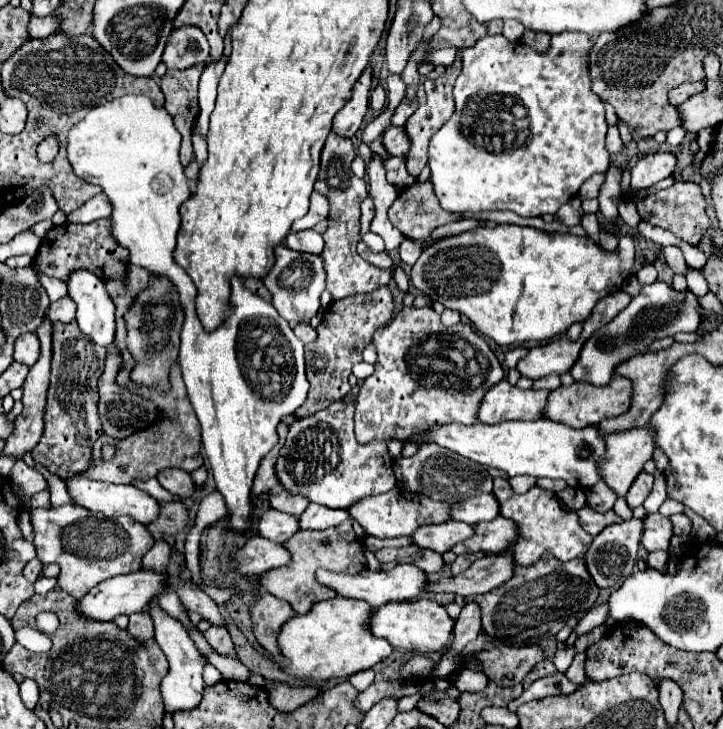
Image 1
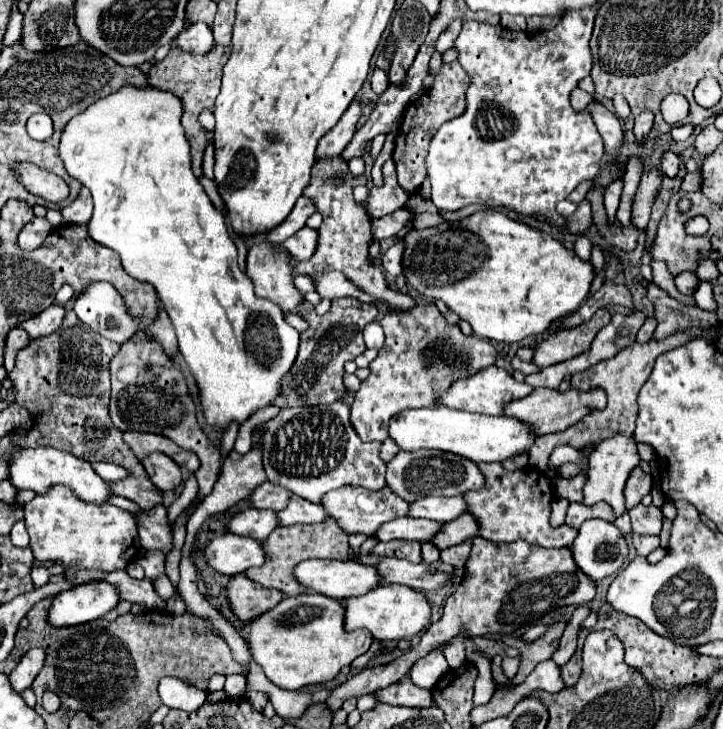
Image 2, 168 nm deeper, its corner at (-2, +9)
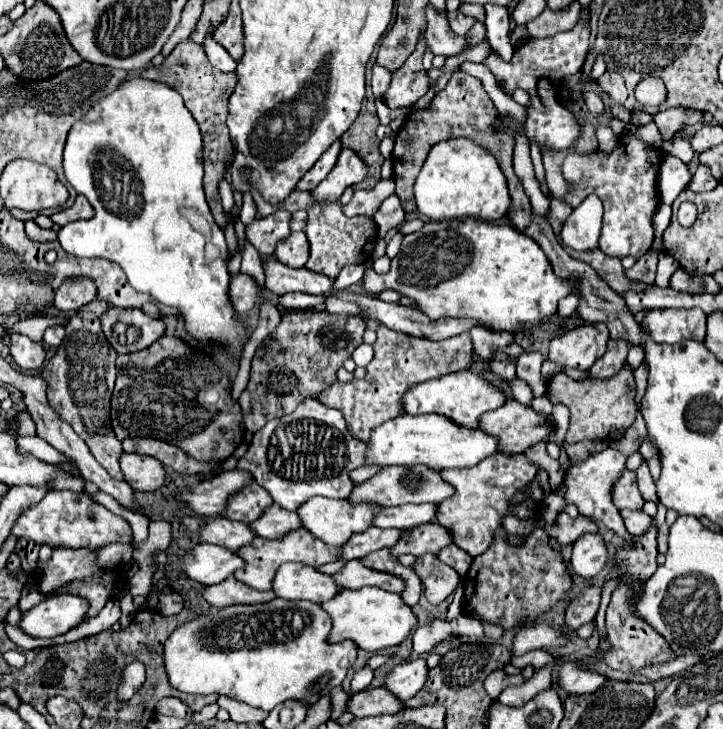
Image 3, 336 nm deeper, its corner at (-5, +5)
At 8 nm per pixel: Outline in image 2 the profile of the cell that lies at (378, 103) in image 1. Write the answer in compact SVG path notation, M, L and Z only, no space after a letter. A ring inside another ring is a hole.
M377 68L377 70L373 72L373 76L371 76L371 88L373 88L373 92L375 92L375 94L383 94L387 86L389 86L387 74Z

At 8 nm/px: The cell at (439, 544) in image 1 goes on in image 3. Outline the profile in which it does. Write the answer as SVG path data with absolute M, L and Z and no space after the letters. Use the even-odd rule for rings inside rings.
M368 528L362 534L352 536L352 540L348 540L346 546L342 546L344 552L344 560L352 560L352 558L364 558L370 552L376 552L380 548L392 548L398 540L400 540L402 530L398 528Z

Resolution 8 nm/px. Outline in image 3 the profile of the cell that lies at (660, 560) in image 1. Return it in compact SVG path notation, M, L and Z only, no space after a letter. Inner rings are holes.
M606 448L606 450L602 450L602 452L594 454L594 456L590 456L586 462L570 468L568 478L566 478L566 502L576 504L580 514L584 514L584 516L588 516L588 518L592 518L596 522L602 522L604 526L614 530L622 540L628 540L628 544L634 544L636 536L632 536L626 530L624 520L620 516L620 510L612 502L614 484L618 482L618 478L622 476L624 470L626 470L626 456L620 450Z

